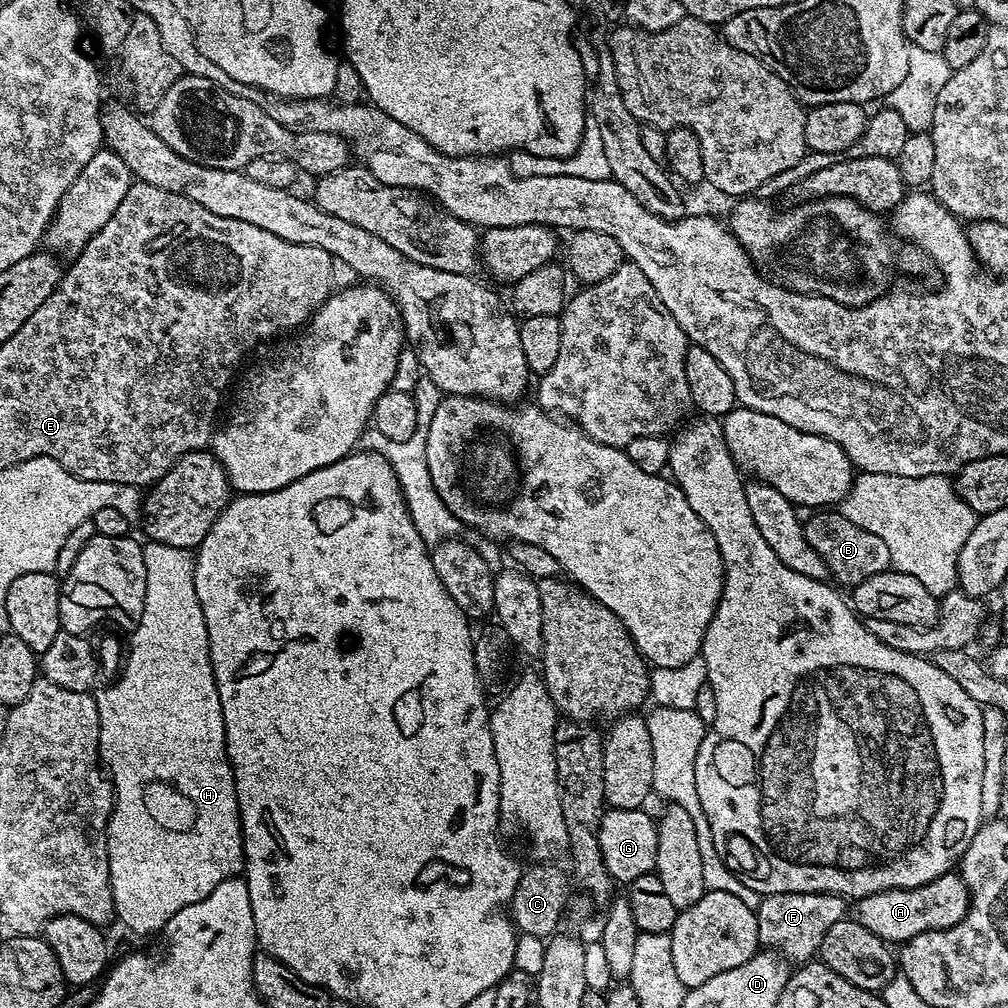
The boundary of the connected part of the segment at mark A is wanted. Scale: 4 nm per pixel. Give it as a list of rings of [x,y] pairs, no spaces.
[[[950,871],[917,888],[895,888],[861,896],[853,903],[856,904],[853,908],[851,905],[850,919],[870,930],[870,934],[878,934],[885,944],[899,946],[923,932],[946,930],[962,922],[968,912],[969,895],[963,878]]]

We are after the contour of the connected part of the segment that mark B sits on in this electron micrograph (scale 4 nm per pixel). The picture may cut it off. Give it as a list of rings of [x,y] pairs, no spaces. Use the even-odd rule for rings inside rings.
[[[816,510],[809,516],[812,517],[803,521],[806,542],[814,546],[818,558],[822,558],[822,562],[828,567],[829,577],[837,585],[855,586],[866,578],[874,578],[874,574],[882,574],[892,568],[890,551],[886,543],[882,542],[877,534],[872,534],[850,522],[839,510]]]

